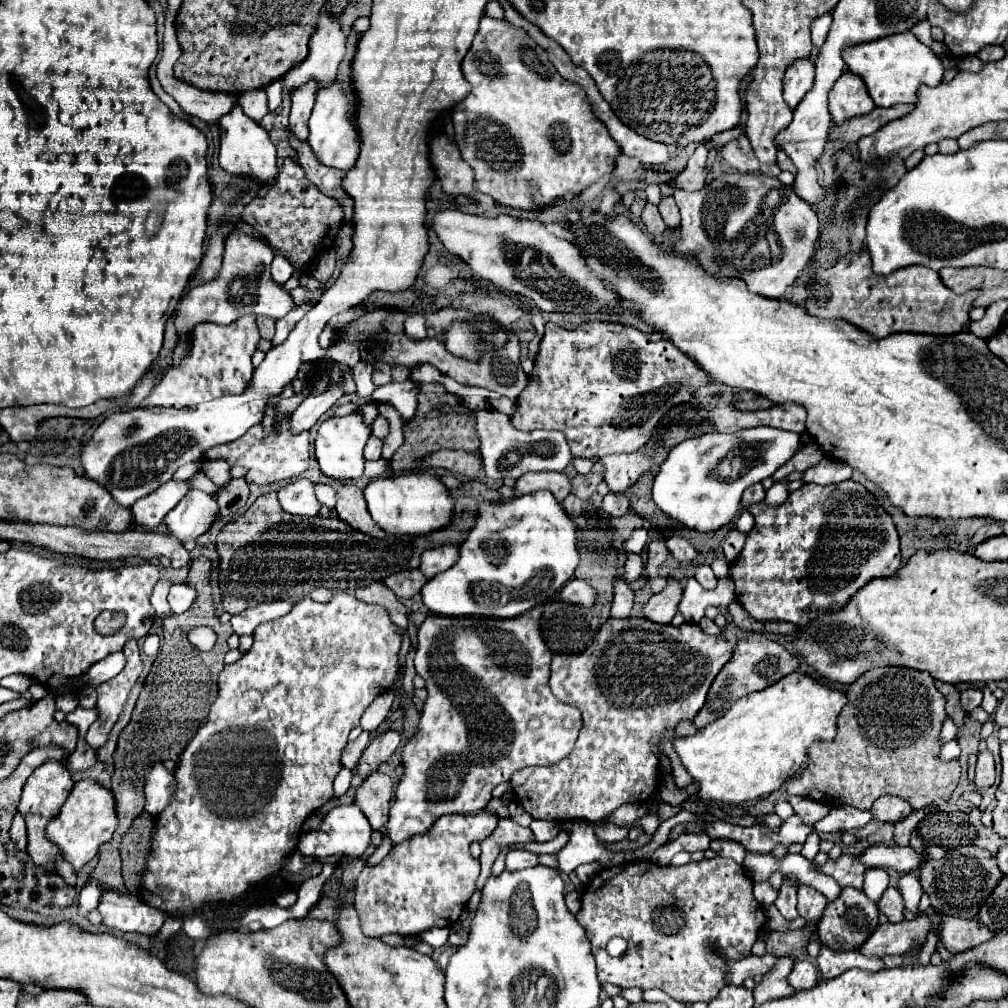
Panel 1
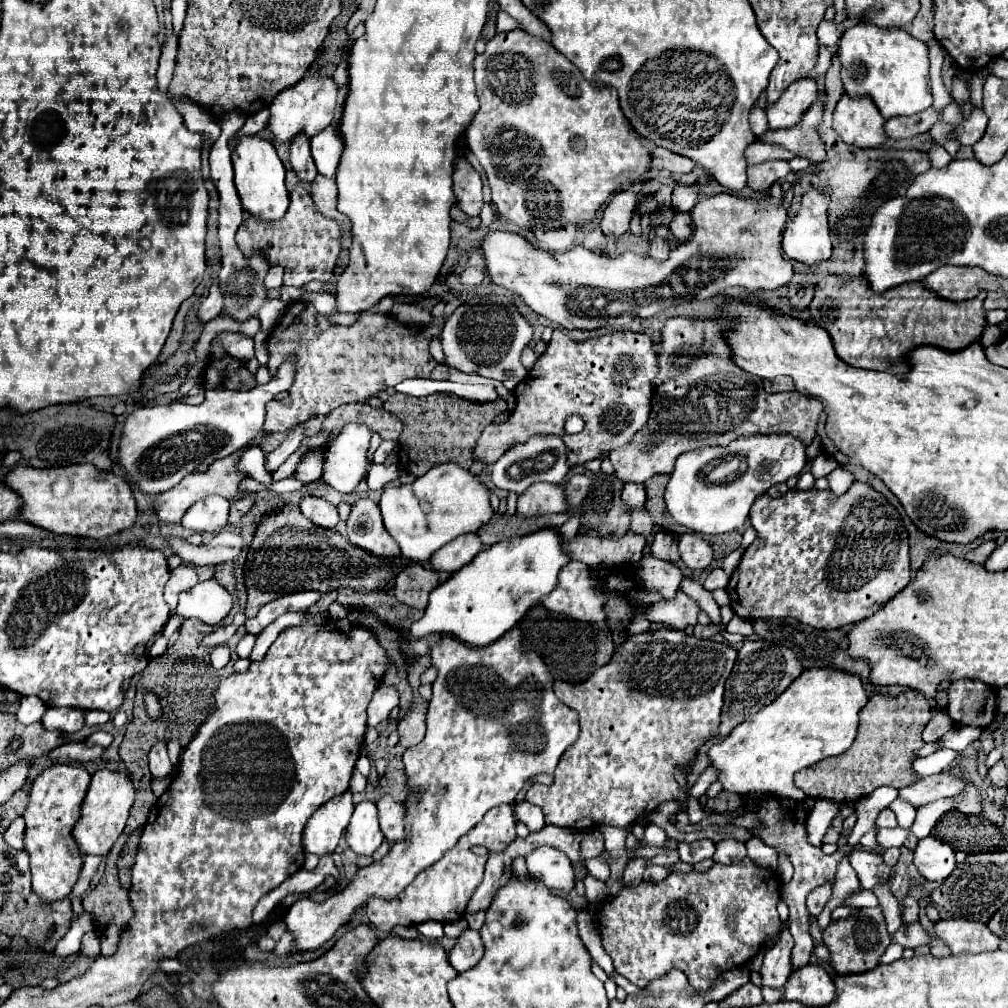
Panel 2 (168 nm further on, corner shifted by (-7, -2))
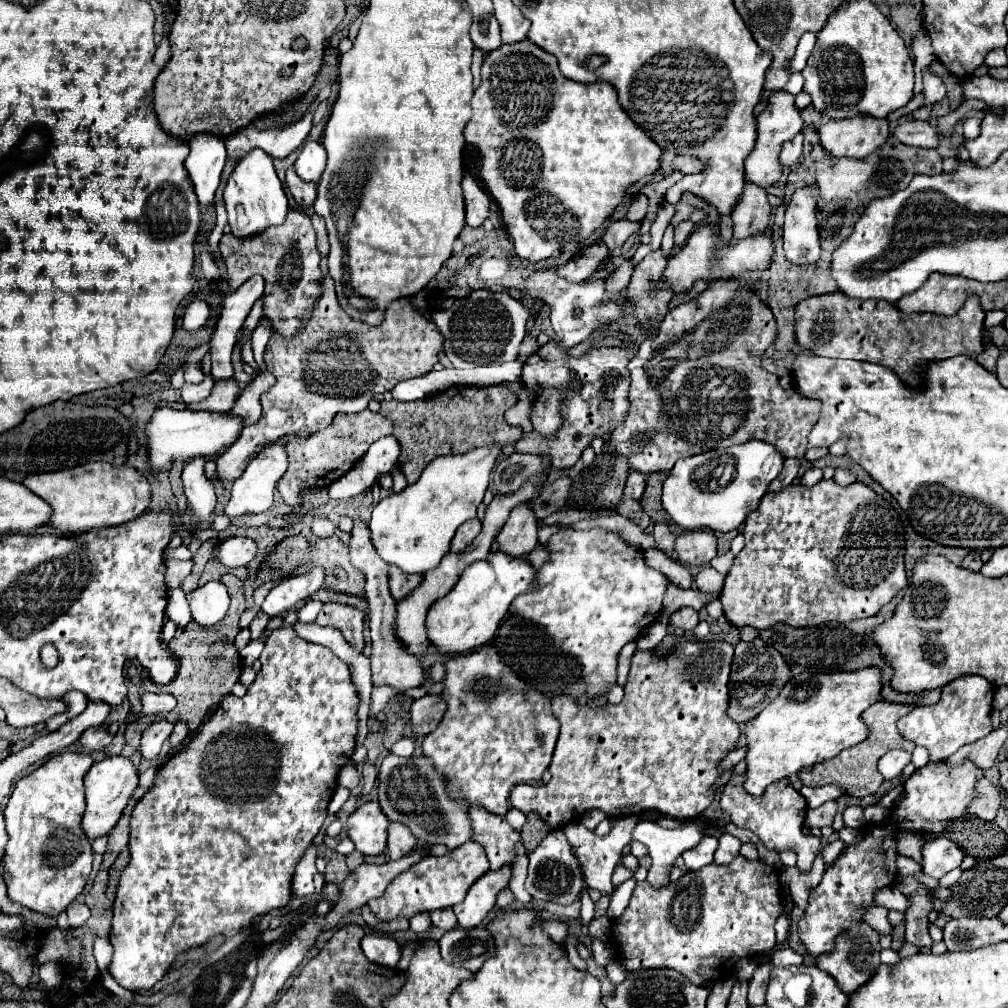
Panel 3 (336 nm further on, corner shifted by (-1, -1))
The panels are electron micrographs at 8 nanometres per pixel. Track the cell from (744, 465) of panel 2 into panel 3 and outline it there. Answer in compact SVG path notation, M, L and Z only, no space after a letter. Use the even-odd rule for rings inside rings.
M748 440L726 450L712 450L680 458L670 470L662 494L662 506L684 530L736 530L766 494L768 484L782 472L784 456L762 440Z

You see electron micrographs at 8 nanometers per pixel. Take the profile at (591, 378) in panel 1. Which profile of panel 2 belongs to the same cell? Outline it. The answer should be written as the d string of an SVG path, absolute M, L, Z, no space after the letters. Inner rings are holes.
M560 329L554 331L552 341L548 343L546 353L536 361L530 369L528 377L514 389L516 395L516 409L504 423L488 425L480 435L480 445L476 447L476 459L482 459L488 467L496 463L512 445L526 443L532 435L558 435L566 445L568 465L582 465L592 459L602 459L604 453L610 453L618 445L624 445L632 439L636 431L644 427L650 413L650 399L652 399L652 377L656 375L658 361L656 349L648 335L644 333L610 333L602 335L600 339L590 339L584 343L570 341ZM568 415L580 415L584 419L584 429L578 435L568 435L564 431L564 421Z

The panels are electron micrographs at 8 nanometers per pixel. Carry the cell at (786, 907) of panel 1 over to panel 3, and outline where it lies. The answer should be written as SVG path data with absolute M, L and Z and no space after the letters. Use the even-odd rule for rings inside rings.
M764 962L756 968L752 980L750 980L750 990L748 990L748 1002L750 1006L754 1004L764 1004L764 998L766 998L766 984L770 980L770 970L772 970L772 962Z

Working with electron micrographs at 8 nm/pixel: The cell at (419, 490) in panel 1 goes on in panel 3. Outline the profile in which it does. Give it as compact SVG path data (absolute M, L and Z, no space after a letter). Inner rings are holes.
M476 448L460 456L434 458L418 478L402 492L392 492L382 498L370 520L372 542L380 558L398 566L404 572L424 574L440 564L448 554L454 532L460 524L478 516L478 506L490 482L490 472L502 448Z

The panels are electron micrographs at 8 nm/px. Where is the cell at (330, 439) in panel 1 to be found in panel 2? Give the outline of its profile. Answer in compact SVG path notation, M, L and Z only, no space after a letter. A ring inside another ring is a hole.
M346 425L340 437L336 437L336 441L324 453L322 479L342 493L352 493L366 475L364 469L368 445L370 431L366 425Z

